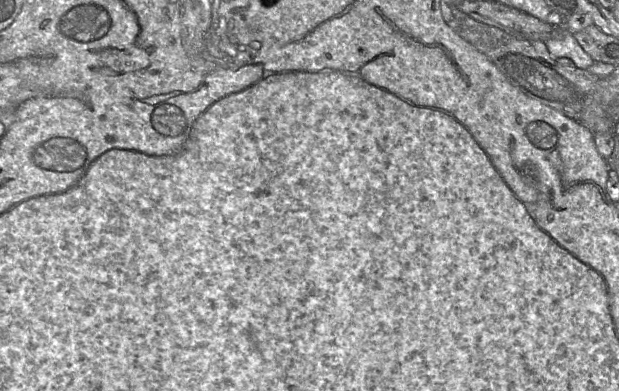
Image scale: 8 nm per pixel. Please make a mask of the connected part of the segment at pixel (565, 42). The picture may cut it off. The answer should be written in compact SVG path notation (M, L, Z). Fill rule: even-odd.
M563 25L553 27L553 36L545 41L551 57L554 60L569 58L576 68L587 70L595 61L580 46L573 33Z

